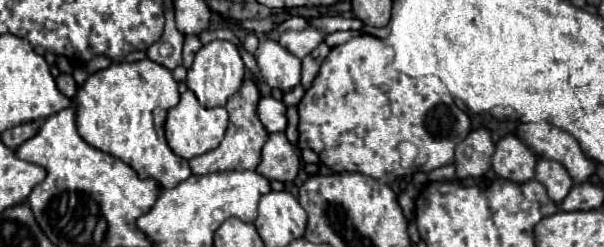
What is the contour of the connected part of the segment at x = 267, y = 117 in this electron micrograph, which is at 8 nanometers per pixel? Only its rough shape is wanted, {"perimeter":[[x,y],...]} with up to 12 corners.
{"perimeter":[[263,97],[257,115],[269,133],[283,133],[287,107]]}

